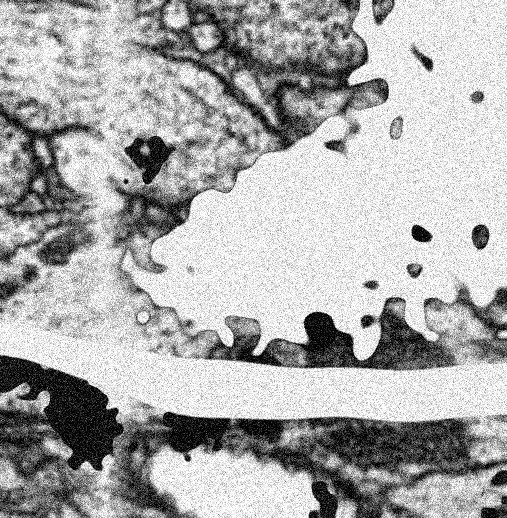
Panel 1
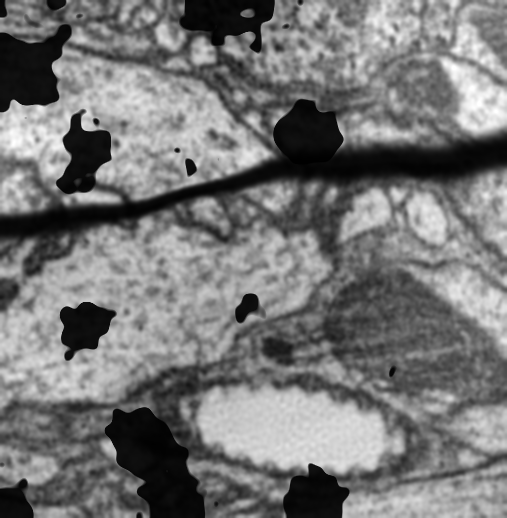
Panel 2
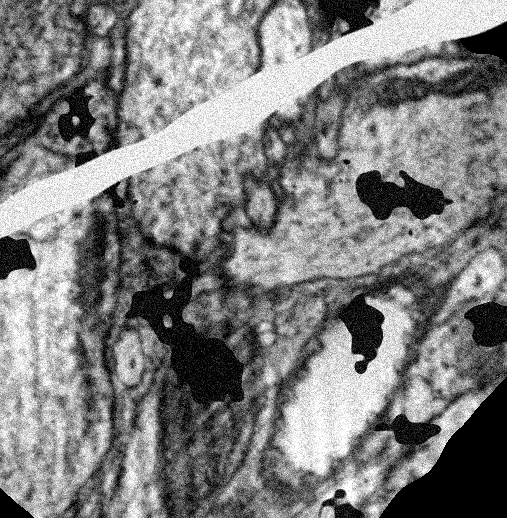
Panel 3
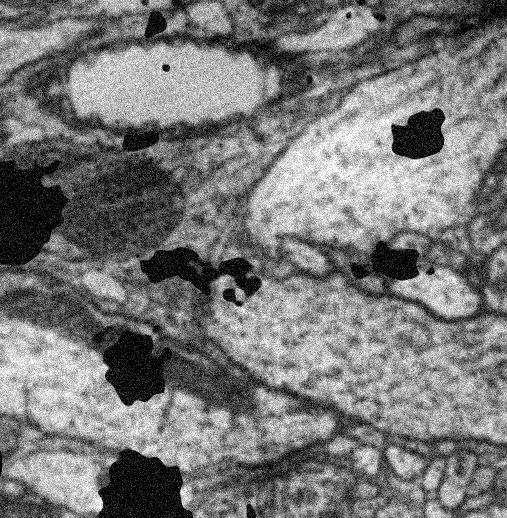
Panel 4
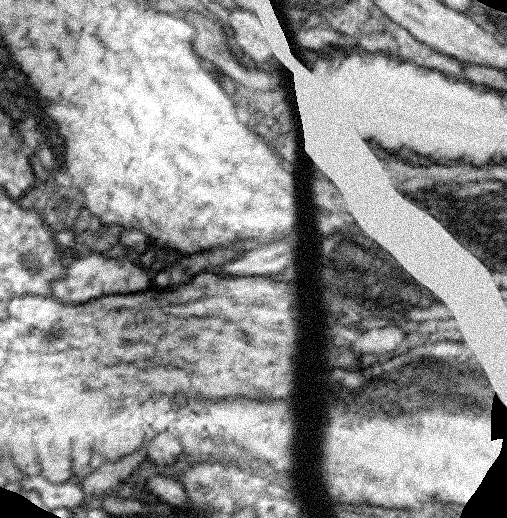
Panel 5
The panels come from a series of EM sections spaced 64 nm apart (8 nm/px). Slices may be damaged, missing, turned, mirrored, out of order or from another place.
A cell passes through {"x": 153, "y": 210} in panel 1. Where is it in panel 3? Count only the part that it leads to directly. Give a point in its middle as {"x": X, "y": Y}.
{"x": 275, "y": 145}

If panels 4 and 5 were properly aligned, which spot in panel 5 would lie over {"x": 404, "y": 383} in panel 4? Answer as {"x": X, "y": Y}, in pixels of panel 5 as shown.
{"x": 109, "y": 375}

